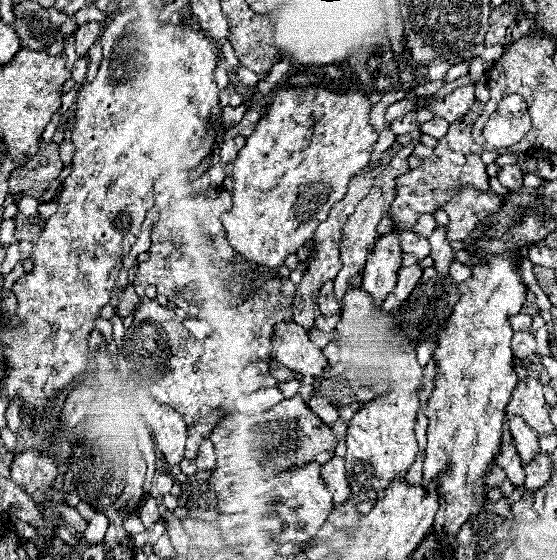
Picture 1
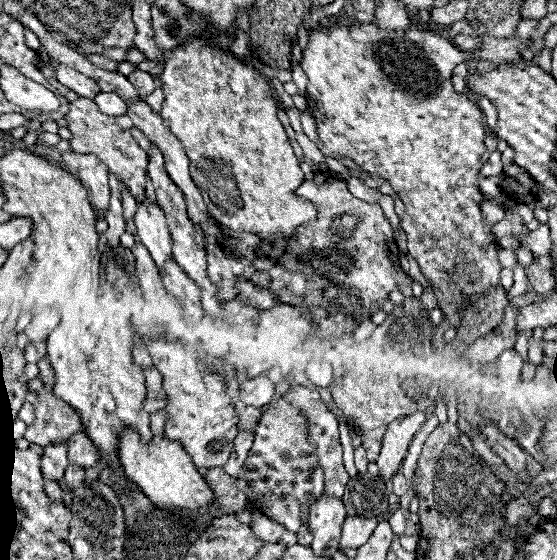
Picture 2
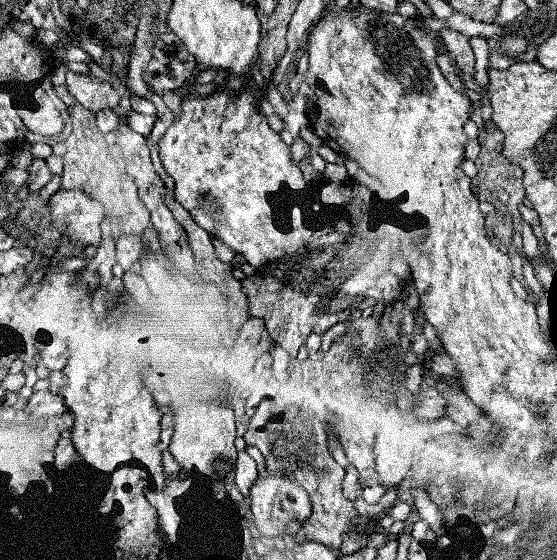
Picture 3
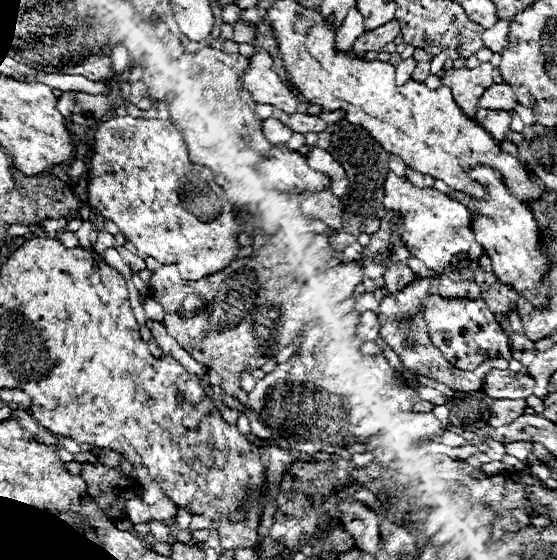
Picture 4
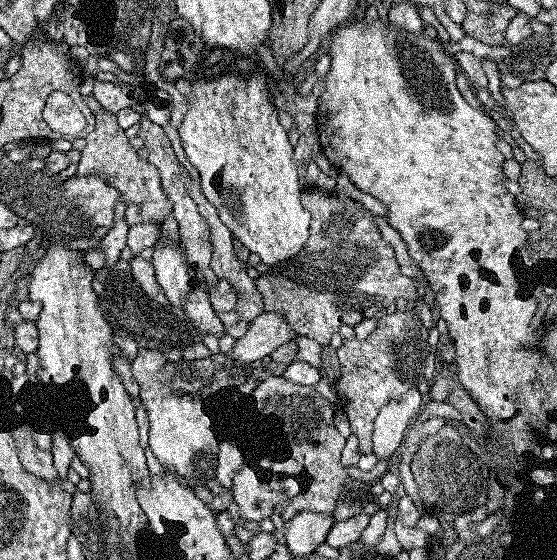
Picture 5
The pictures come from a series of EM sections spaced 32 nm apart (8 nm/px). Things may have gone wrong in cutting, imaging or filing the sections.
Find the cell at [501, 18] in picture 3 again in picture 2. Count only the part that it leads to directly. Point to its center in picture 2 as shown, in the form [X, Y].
[536, 6]

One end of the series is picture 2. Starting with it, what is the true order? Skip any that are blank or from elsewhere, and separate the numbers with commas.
2, 4, 1, 5, 3

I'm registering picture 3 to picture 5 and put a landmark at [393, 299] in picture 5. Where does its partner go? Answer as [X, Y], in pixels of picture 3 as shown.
[374, 299]

